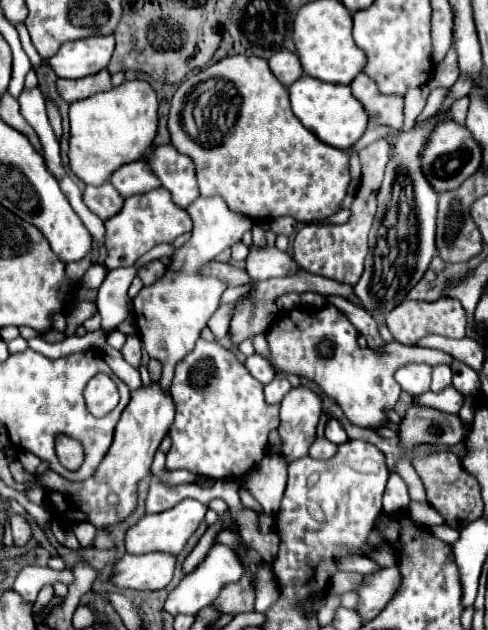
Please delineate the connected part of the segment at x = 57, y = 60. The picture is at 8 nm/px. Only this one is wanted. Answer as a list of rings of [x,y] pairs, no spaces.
[[[114,35],[68,41],[48,61],[48,65],[58,77],[64,79],[80,79],[86,75],[94,75],[106,69],[114,51],[114,43]]]

